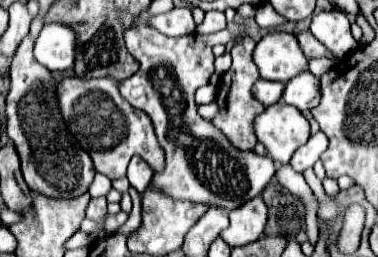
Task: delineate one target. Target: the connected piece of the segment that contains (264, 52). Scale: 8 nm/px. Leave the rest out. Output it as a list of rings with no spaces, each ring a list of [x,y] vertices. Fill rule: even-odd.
[[[268,33],[254,49],[254,63],[258,65],[260,77],[270,81],[288,83],[292,77],[308,69],[308,59],[302,53],[292,33]]]

